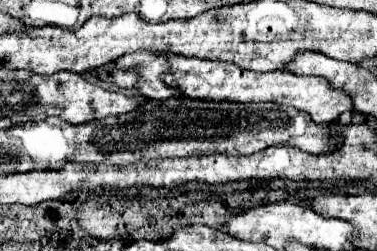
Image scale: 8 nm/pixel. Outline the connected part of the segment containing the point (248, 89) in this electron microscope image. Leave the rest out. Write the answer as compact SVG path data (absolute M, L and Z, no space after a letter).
M165 53L169 59L169 71L165 73L165 83L169 87L177 87L183 97L201 99L201 101L231 101L231 103L279 103L291 105L311 115L311 119L319 125L331 123L339 119L343 113L353 111L353 103L349 95L335 91L329 83L321 77L301 77L287 71L269 71L269 73L255 73L235 67L233 63L223 61L203 61L195 57L181 57L173 53Z

